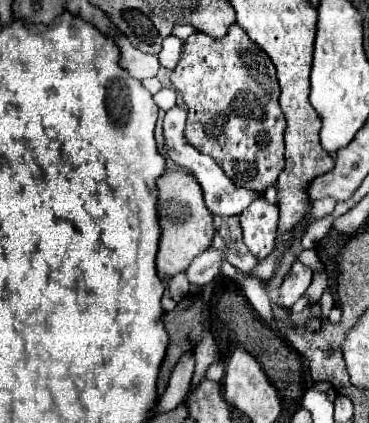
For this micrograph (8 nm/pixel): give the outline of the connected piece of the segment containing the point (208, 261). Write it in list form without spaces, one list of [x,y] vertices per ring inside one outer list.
[[[206,249],[204,253],[196,255],[190,263],[190,267],[186,269],[186,277],[188,283],[192,285],[208,285],[218,273],[220,273],[220,261],[224,259],[224,253],[214,251],[214,249]]]

